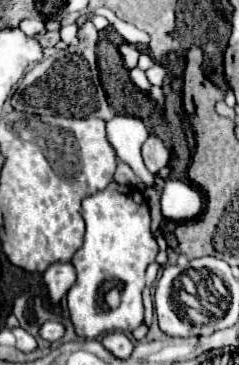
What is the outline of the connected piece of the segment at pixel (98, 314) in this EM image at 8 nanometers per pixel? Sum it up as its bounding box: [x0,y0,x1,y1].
[68,182,158,338]

